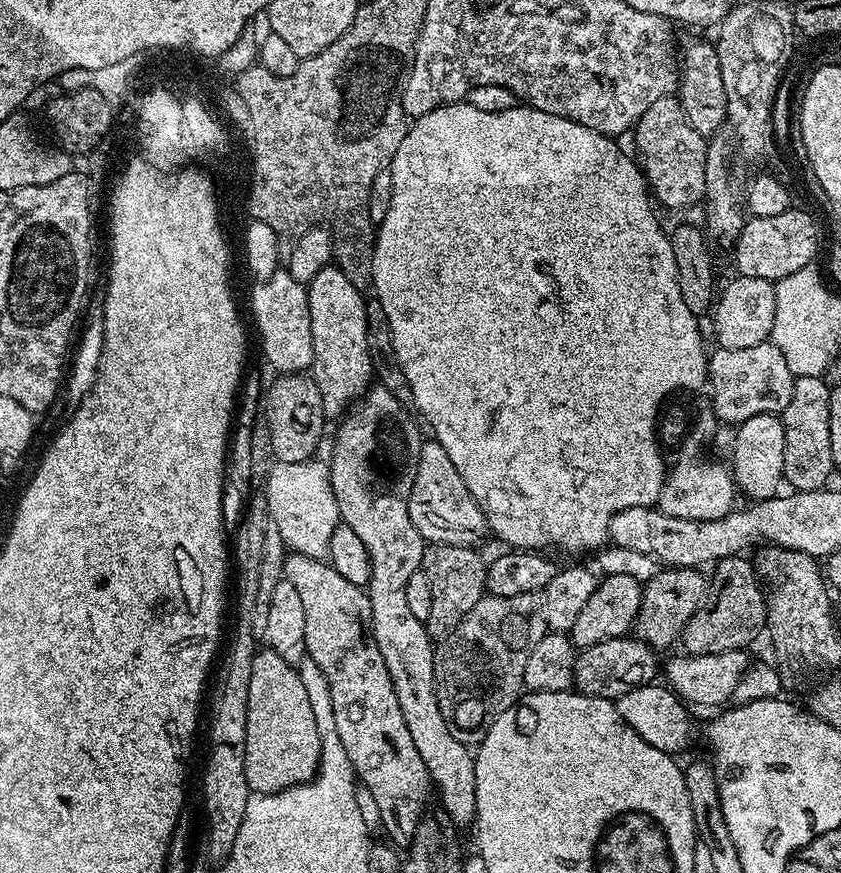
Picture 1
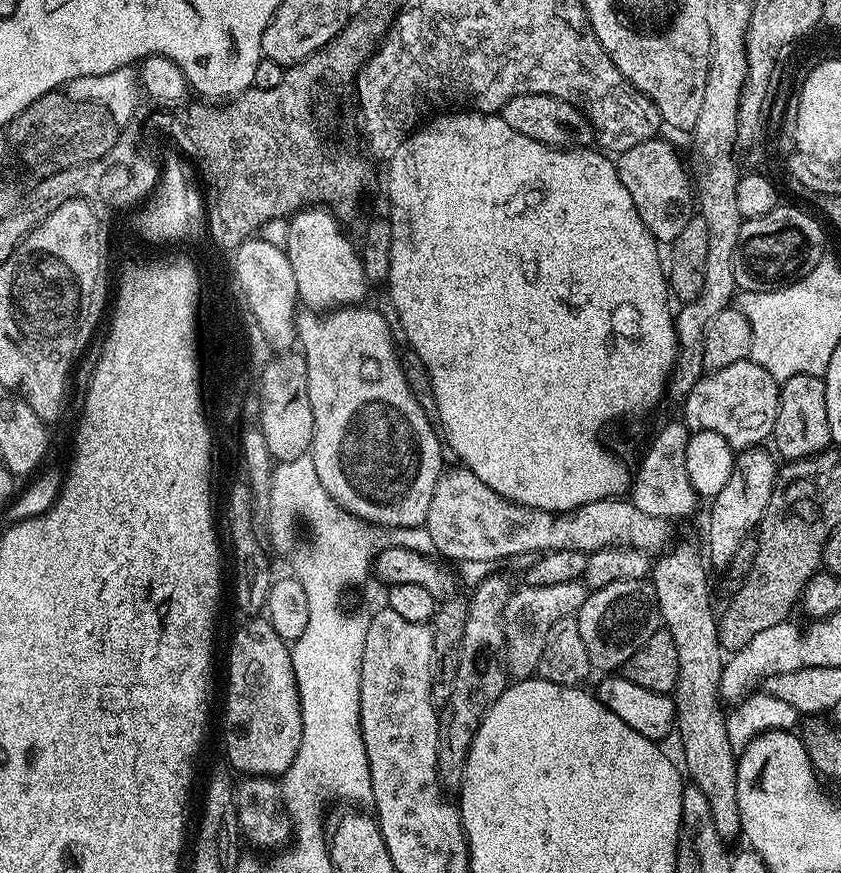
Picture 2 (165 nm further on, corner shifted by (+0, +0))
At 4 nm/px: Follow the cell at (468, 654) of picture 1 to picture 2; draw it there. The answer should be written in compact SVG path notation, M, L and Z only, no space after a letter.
M583 579L571 580L570 582L558 582L558 586L523 587L524 588L517 587L512 595L508 597L506 610L504 611L504 646L506 649L506 660L509 665L516 664L516 672L514 668L516 680L529 679L529 677L536 672L538 658L542 658L542 646L546 646L546 634L550 634L550 626L554 626L554 622L558 622L558 618L579 612L582 602L586 602L590 591Z

